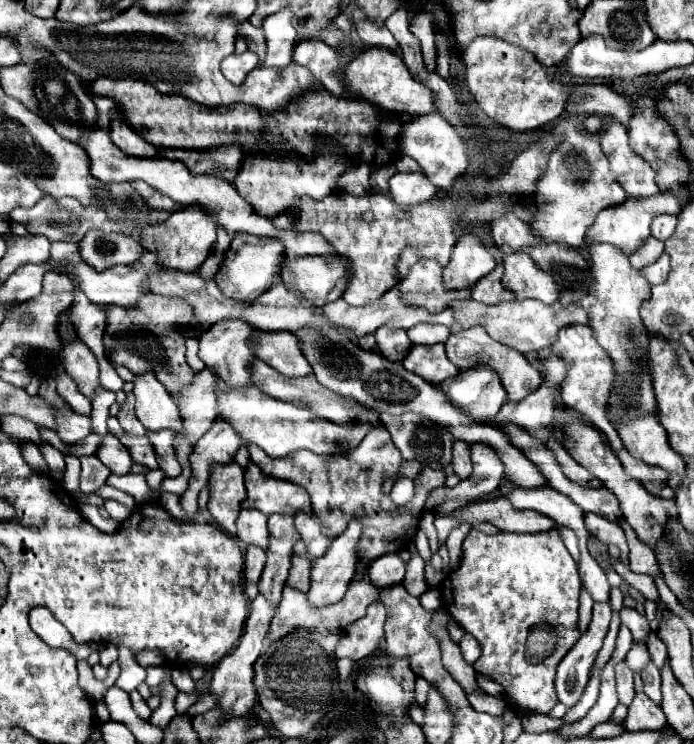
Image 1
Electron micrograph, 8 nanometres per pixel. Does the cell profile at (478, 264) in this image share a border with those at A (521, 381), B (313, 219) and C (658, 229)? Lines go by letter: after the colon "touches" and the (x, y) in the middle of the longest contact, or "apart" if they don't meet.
A: apart
B: touches (453, 248)
C: apart

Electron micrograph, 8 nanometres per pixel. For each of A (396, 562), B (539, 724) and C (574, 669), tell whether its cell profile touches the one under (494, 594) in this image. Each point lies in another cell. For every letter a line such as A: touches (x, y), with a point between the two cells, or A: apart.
A: apart
B: touches (536, 712)
C: touches (558, 665)

